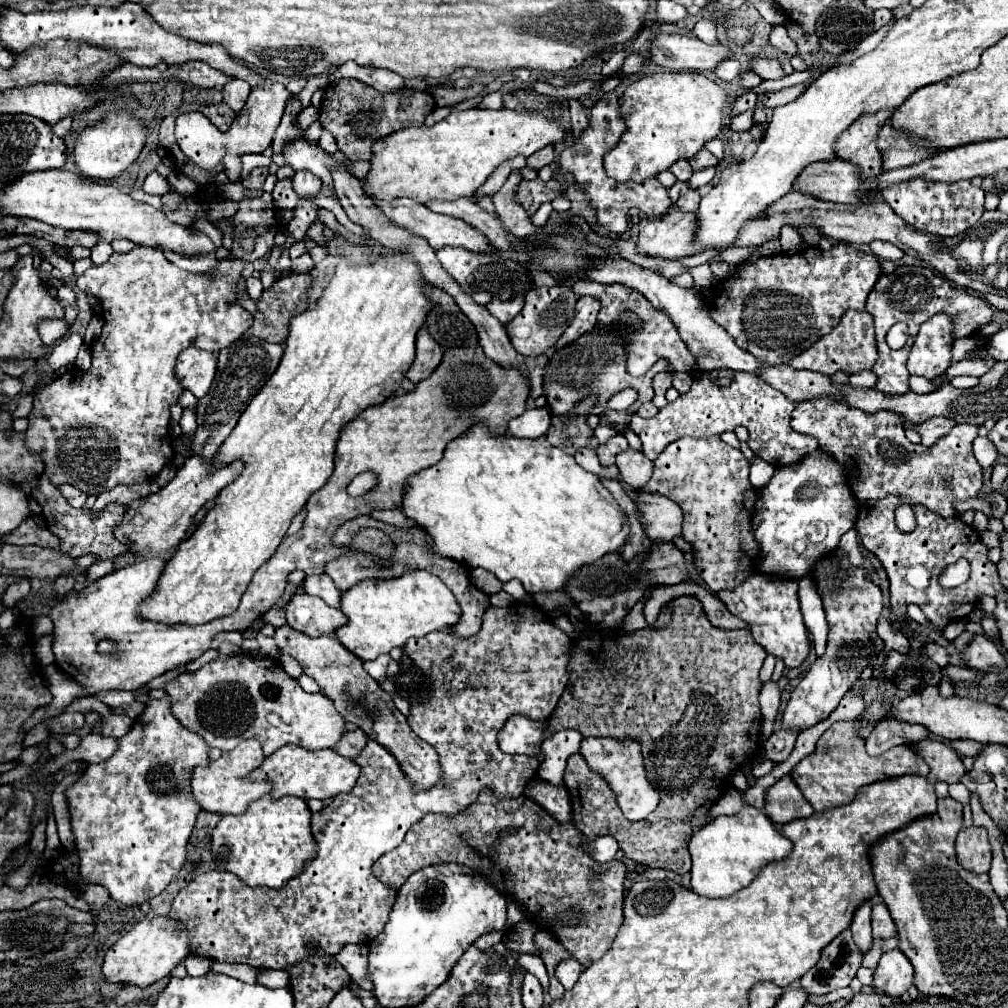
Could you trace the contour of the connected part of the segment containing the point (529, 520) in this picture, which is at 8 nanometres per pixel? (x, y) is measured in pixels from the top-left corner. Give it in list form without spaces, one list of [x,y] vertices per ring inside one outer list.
[[[475,423],[475,427],[471,427],[471,431],[465,431],[463,435],[459,435],[459,439],[455,439],[455,443],[449,443],[443,459],[435,467],[429,467],[427,471],[421,471],[419,475],[411,475],[411,483],[407,483],[407,495],[403,495],[401,511],[407,519],[415,521],[417,527],[427,531],[427,535],[433,543],[431,551],[435,551],[435,555],[447,555],[447,559],[455,559],[457,563],[463,563],[465,567],[471,567],[471,569],[483,567],[483,569],[495,573],[495,577],[503,583],[511,581],[511,579],[519,579],[531,595],[539,593],[539,591],[563,589],[567,579],[577,569],[581,569],[587,563],[595,563],[609,551],[617,551],[629,535],[629,525],[625,521],[621,507],[615,503],[613,495],[607,493],[607,489],[603,487],[603,483],[599,481],[597,475],[579,467],[575,463],[573,455],[563,453],[561,449],[553,447],[545,439],[519,439],[519,437],[511,437],[511,435],[491,435],[487,431],[487,423]]]

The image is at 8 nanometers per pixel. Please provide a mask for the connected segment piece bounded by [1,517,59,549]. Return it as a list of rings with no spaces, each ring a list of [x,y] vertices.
[[[27,518],[15,531],[3,537],[1,543],[9,545],[39,545],[59,549],[59,537],[53,535],[46,527],[39,527],[33,523],[32,518]]]

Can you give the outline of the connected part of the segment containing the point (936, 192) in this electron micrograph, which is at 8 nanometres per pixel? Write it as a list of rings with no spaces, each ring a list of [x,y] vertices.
[[[911,179],[905,183],[899,183],[895,187],[883,189],[883,199],[891,205],[891,209],[903,217],[911,227],[927,233],[935,233],[941,237],[955,237],[969,227],[973,227],[985,207],[983,207],[983,195],[985,191],[981,187],[973,187],[969,181],[957,181],[957,183],[931,183],[923,179]]]

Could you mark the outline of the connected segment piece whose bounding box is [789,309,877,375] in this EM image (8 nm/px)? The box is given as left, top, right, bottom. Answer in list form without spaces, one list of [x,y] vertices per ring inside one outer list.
[[[847,311],[843,315],[843,319],[839,321],[839,325],[825,335],[823,339],[819,339],[811,349],[803,351],[801,355],[791,359],[791,367],[795,369],[809,369],[809,371],[819,371],[825,375],[833,375],[837,371],[845,371],[849,375],[863,371],[863,369],[871,369],[873,363],[877,359],[877,347],[875,347],[875,327],[873,327],[873,319],[867,311]]]

